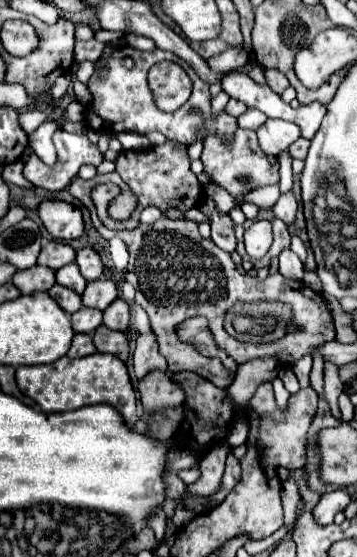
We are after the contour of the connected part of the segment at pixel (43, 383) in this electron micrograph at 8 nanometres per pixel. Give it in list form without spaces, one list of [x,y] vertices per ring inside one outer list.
[[[94,353],[80,359],[62,357],[50,365],[32,365],[16,369],[16,383],[24,395],[34,399],[42,411],[74,411],[86,405],[108,403],[112,405],[126,423],[132,423],[136,413],[136,397],[128,377],[126,365],[110,353]]]

